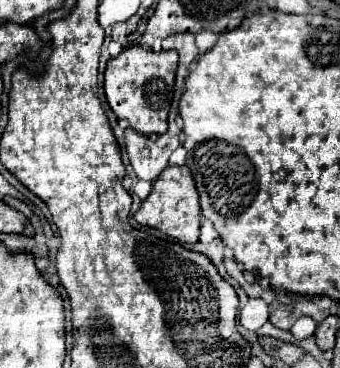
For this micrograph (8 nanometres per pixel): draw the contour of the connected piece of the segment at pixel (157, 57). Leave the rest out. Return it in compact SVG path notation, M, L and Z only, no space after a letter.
M129 46L117 58L111 58L105 70L105 96L117 118L129 120L131 128L145 136L167 132L167 114L173 100L177 62L179 56L175 50L155 54L141 46Z

